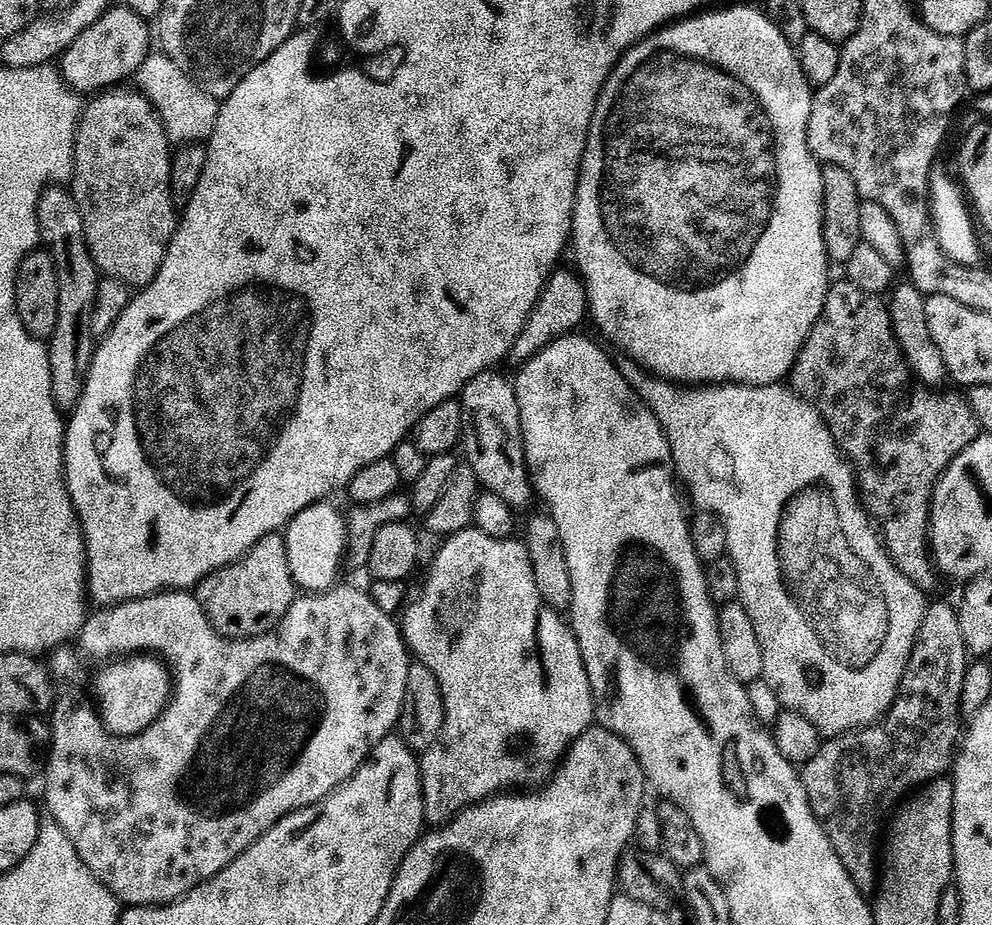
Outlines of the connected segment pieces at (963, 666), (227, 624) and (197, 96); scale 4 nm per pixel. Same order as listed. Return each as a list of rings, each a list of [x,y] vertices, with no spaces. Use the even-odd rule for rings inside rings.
[[[929,603],[913,652],[904,667],[904,677],[900,689],[896,691],[896,701],[892,703],[888,715],[883,717],[882,722],[821,743],[820,752],[814,754],[809,764],[803,765],[802,775],[810,806],[818,819],[826,822],[829,833],[834,837],[837,854],[848,867],[852,880],[862,890],[873,889],[878,878],[878,852],[877,849],[876,852],[874,850],[874,840],[879,830],[881,833],[888,801],[899,801],[904,792],[910,789],[913,791],[931,779],[943,777],[953,767],[954,753],[962,736],[962,682],[969,665],[970,655],[964,645],[953,605]]]
[[[269,534],[230,565],[204,577],[194,589],[196,601],[217,632],[230,640],[248,640],[271,632],[298,599],[288,561],[288,542],[283,535]]]
[[[149,55],[148,61],[136,73],[135,83],[140,83],[148,91],[147,99],[154,105],[160,123],[164,125],[168,136],[174,138],[175,143],[176,140],[180,144],[192,144],[195,140],[207,141],[215,130],[216,119],[219,118],[218,102],[189,80],[175,59],[156,55]]]

